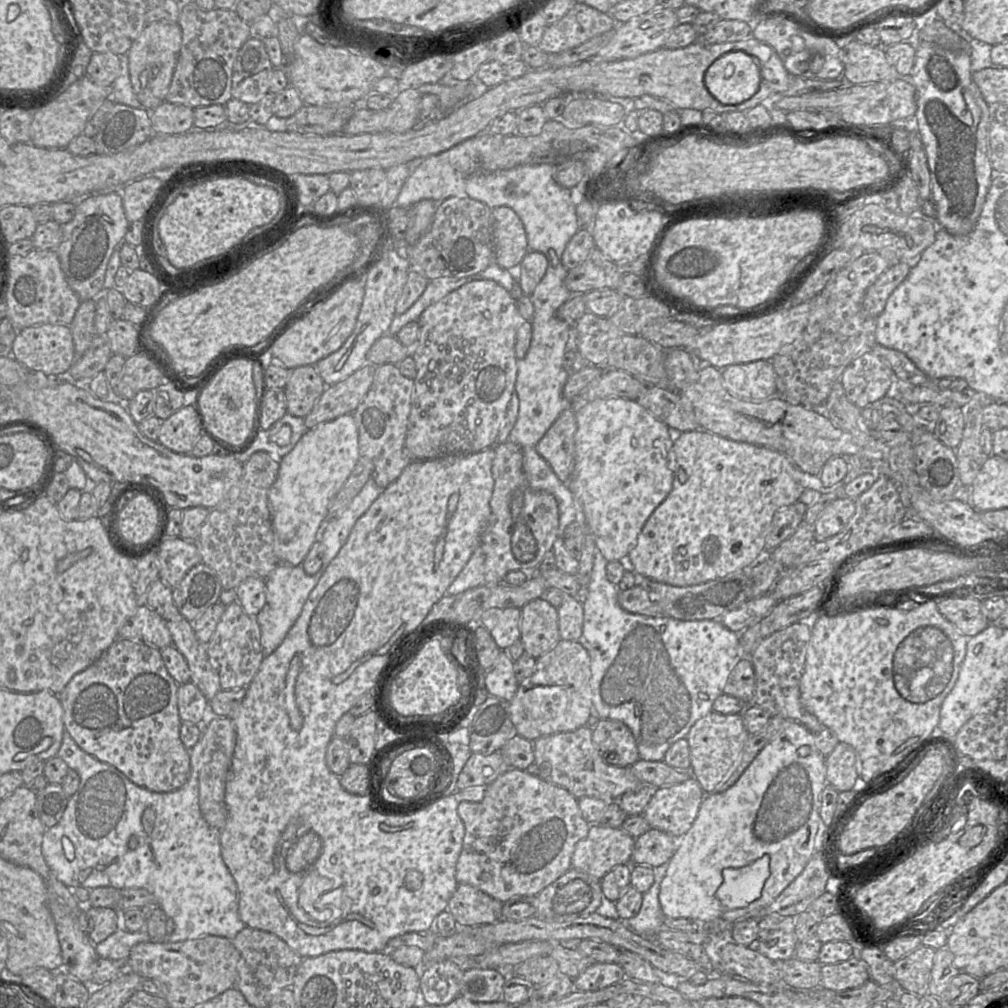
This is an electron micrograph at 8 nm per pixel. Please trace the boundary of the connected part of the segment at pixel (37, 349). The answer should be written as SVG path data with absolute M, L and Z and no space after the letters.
M42 324L18 331L11 356L30 371L49 377L64 377L76 360L76 352L69 325Z

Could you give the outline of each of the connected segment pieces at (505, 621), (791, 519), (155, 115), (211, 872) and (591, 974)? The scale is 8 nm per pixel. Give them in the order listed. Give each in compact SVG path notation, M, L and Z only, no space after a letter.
M521 608L489 609L480 619L501 650L506 650L521 637Z
M797 501L777 511L766 537L765 552L771 552L791 536L803 521L807 506Z
M164 101L150 111L153 134L176 135L194 129L194 109Z
M66 729L57 756L80 777L78 790L69 798L61 819L47 828L43 836L42 854L58 881L70 889L145 889L154 895L157 906L167 918L174 921L174 931L163 942L176 943L207 936L232 940L246 927L238 914L236 883L221 856L219 831L204 820L200 811L196 770L191 769L187 782L175 791L149 791L131 782L114 766L83 751Z
M594 963L573 980L574 989L581 992L600 991L625 978L617 963Z

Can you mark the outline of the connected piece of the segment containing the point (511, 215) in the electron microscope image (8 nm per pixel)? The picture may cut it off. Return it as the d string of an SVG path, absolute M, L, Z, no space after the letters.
M499 206L492 209L495 262L503 269L520 264L529 252L522 221L513 209Z

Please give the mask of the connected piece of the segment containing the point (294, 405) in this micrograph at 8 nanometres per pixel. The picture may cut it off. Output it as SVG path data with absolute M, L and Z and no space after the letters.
M315 365L295 368L285 387L287 412L305 418L325 391L326 385Z

